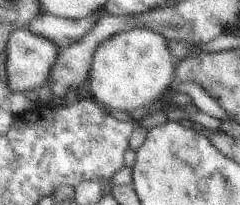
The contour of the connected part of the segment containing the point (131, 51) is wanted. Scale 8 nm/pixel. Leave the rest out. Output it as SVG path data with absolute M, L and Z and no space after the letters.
M134 28L113 35L95 51L86 95L105 109L130 114L161 99L175 77L173 57L166 41L163 35L146 28Z

